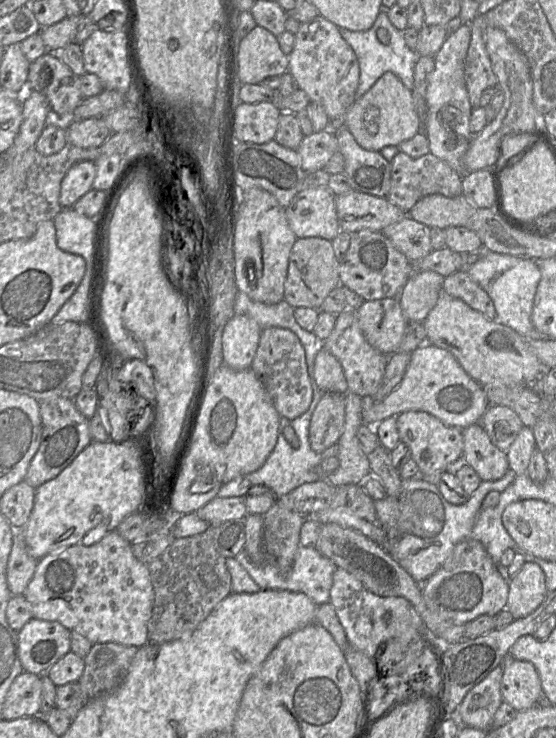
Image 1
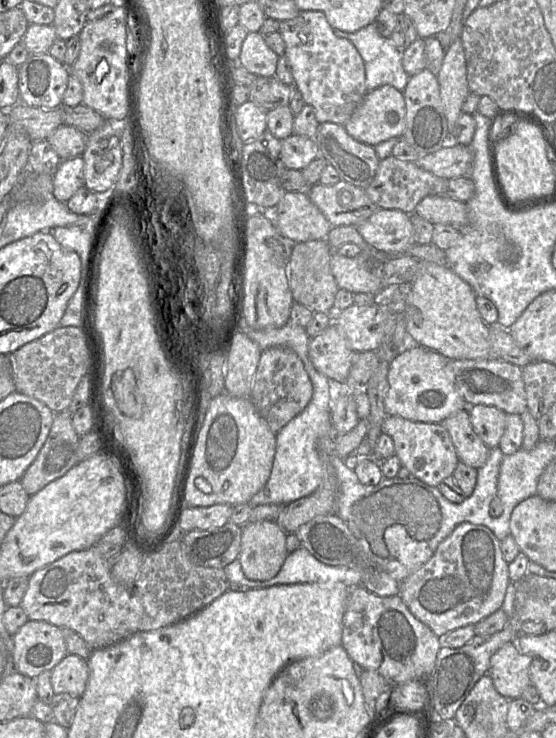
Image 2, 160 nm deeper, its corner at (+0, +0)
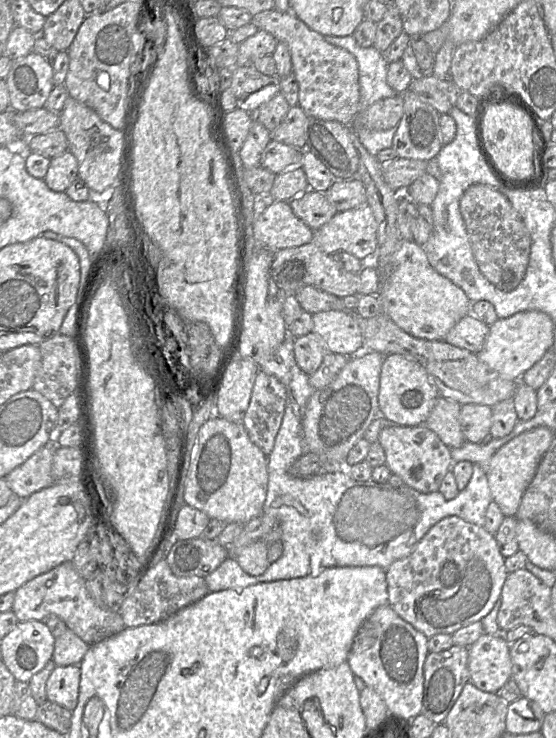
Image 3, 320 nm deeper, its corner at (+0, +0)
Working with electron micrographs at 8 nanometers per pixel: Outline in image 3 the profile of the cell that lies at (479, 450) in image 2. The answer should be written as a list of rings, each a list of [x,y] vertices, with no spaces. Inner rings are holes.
[[[438,397],[424,425],[435,432],[449,448],[465,443],[460,427],[461,404],[444,397]]]

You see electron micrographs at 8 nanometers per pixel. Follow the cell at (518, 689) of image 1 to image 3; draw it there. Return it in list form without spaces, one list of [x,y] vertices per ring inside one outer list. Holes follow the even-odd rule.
[[[484,633],[467,649],[469,682],[479,690],[496,693],[512,678],[510,644],[505,639]]]

